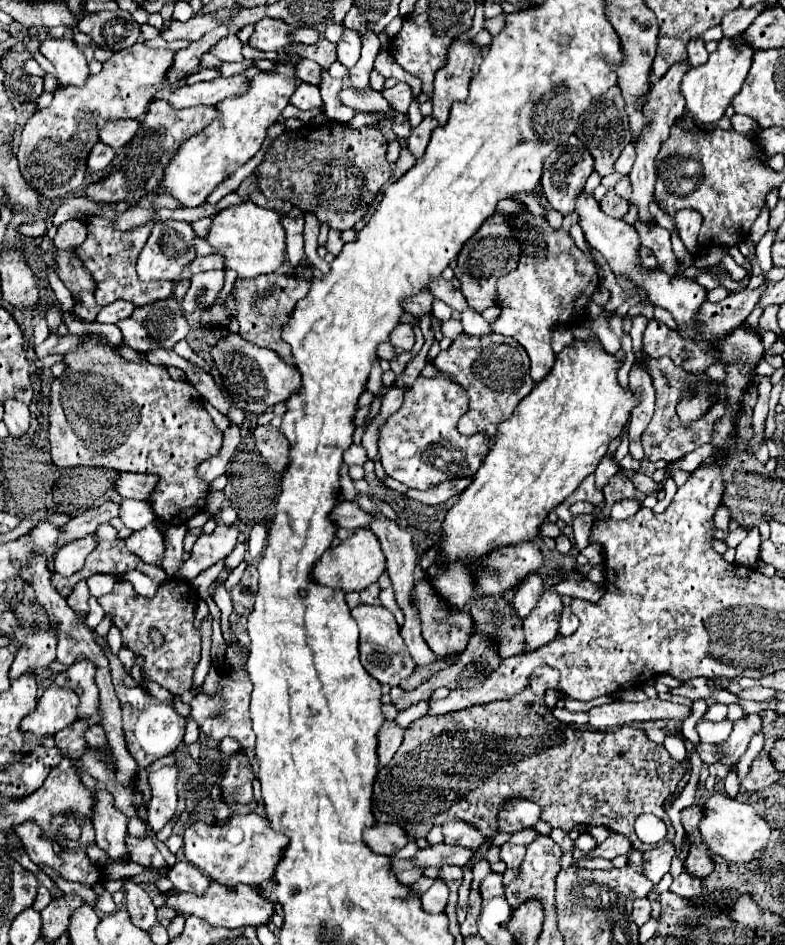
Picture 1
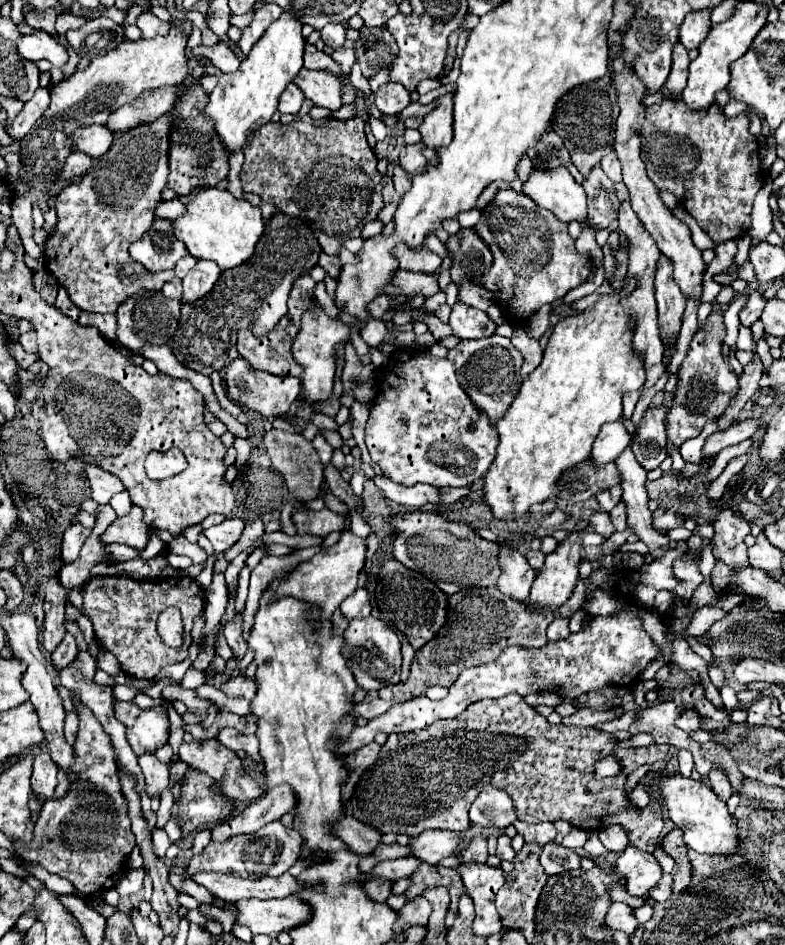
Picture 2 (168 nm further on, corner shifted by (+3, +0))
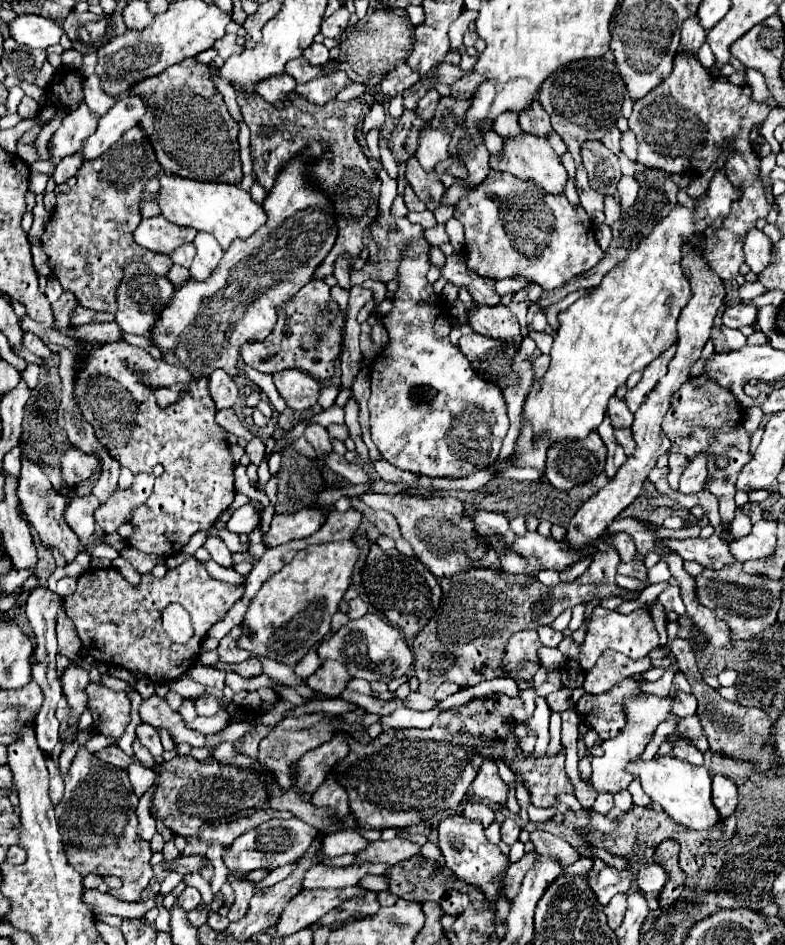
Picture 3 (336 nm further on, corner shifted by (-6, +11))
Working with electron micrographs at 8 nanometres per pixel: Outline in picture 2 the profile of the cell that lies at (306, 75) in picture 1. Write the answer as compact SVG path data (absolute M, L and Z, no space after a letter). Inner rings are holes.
M302 68L292 82L316 106L324 106L324 108L328 108L332 112L342 106L342 102L340 102L342 82L330 70L308 70L308 68Z

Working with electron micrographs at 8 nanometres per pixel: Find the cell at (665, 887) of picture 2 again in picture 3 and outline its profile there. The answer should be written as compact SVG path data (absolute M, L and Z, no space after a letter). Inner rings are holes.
M653 863L653 865L647 865L647 867L639 869L635 879L637 879L637 887L643 893L659 893L665 887L665 881L669 879L669 873L667 873L667 869L661 869L661 865Z

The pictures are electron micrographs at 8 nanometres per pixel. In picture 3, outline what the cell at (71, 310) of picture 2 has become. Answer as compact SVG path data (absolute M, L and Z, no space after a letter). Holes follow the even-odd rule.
M63 293L55 303L53 303L53 313L57 321L57 329L65 329L71 323L71 313L77 307L77 297L73 293Z

